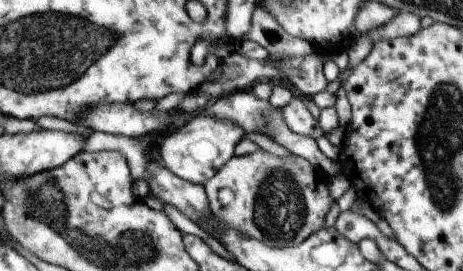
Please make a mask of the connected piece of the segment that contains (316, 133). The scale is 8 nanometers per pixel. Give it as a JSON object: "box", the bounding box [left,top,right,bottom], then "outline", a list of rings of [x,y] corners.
{"box":[281,97,325,139],"outline":[[[294,97],[290,103],[288,103],[286,107],[282,107],[281,110],[282,115],[284,115],[284,121],[286,121],[288,127],[291,127],[297,134],[314,137],[314,139],[320,139],[322,135],[325,135],[319,119],[316,119],[306,106],[306,98]]]}

